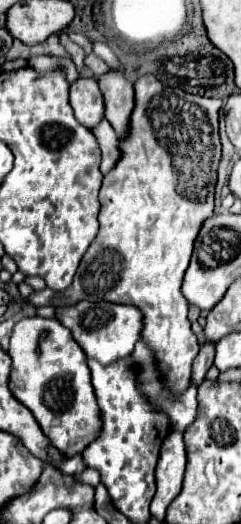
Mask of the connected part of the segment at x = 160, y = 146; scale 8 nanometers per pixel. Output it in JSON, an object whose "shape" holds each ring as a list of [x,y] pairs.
{"shape":[[[151,73],[135,81],[135,107],[129,117],[129,131],[125,137],[119,139],[121,157],[115,163],[115,167],[103,177],[103,187],[99,191],[101,227],[97,237],[89,245],[87,253],[83,255],[73,283],[63,293],[35,291],[25,301],[35,307],[39,305],[69,307],[83,299],[95,297],[95,301],[111,301],[111,303],[139,307],[143,311],[143,323],[145,323],[141,337],[155,351],[165,381],[173,391],[177,391],[177,389],[185,389],[185,381],[189,381],[191,377],[191,363],[199,353],[199,341],[191,331],[191,323],[187,319],[189,303],[181,293],[181,281],[189,265],[197,233],[201,231],[205,219],[213,215],[217,167],[221,159],[221,141],[219,141],[217,125],[219,125],[219,109],[223,101],[189,95],[183,89],[177,91],[177,95],[167,87],[163,91],[161,89],[163,83]]]}

